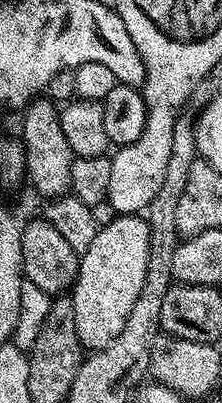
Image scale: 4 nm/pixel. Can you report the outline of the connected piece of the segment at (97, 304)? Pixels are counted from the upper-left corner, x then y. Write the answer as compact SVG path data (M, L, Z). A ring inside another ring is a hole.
M116 215L99 228L88 251L80 254L78 277L69 299L76 319L76 335L80 335L83 350L106 348L123 330L144 285L148 255L149 223L142 215Z

